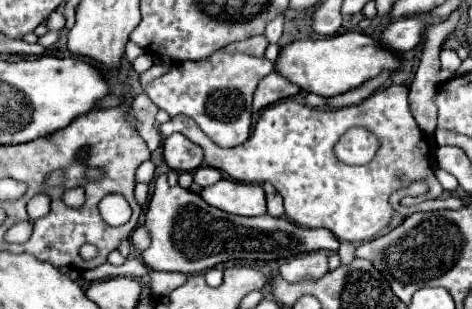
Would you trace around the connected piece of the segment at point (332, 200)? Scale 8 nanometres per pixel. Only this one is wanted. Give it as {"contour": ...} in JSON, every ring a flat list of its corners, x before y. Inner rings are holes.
{"contour":[[398,84,376,90,364,102,348,108,318,110,294,100,272,104,262,110,254,134,234,148,216,146,188,116,174,116,166,124,160,124,164,138,172,132,180,132,202,146,206,164,224,170,232,180,246,184,270,182,284,198,290,222,304,228,328,228,342,242,360,244,376,238,394,216,388,196,414,180,426,180,430,186,420,202,438,198,444,192,432,172,428,136,416,126,408,108,408,88],[352,126,364,126,380,138,380,150,366,166,348,166,334,156,336,138]]}

